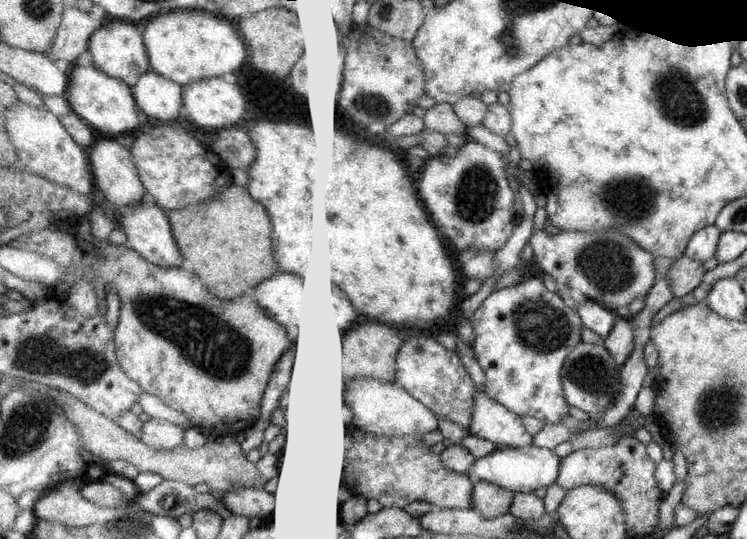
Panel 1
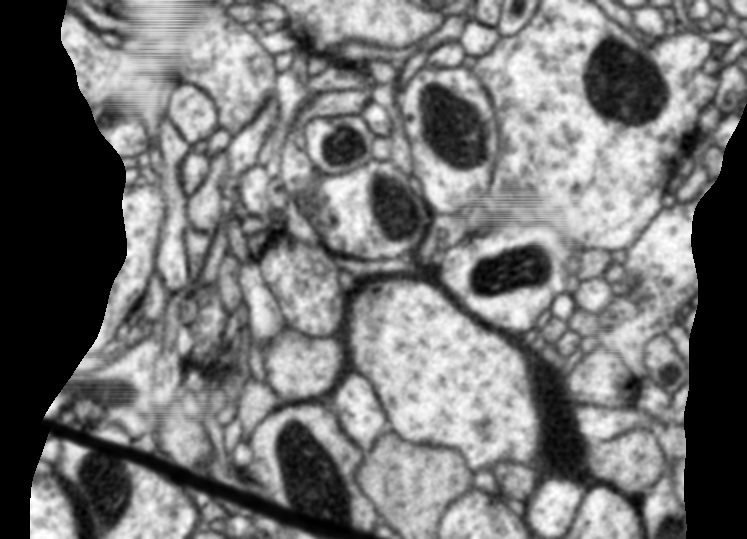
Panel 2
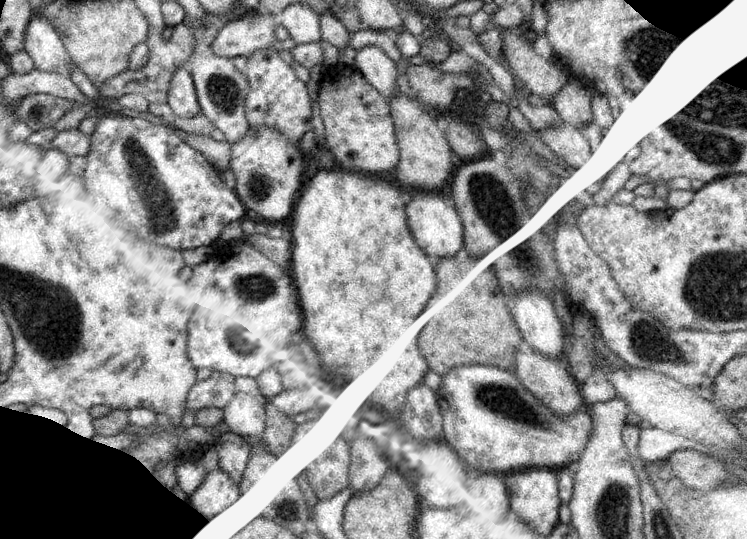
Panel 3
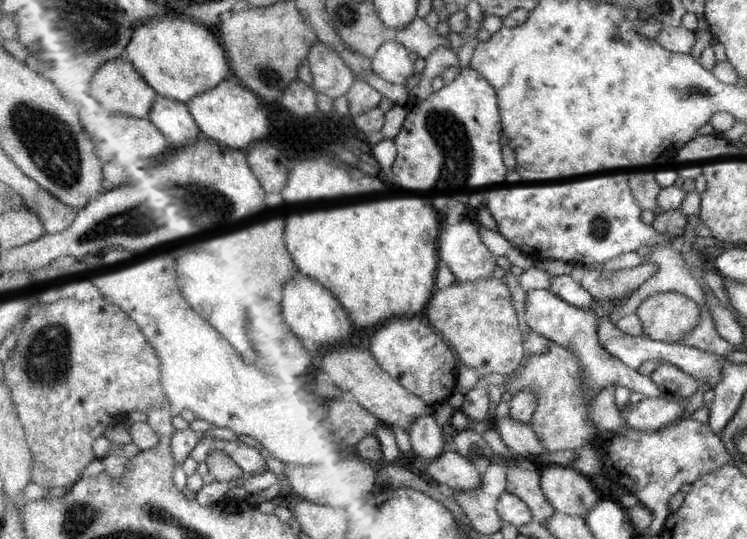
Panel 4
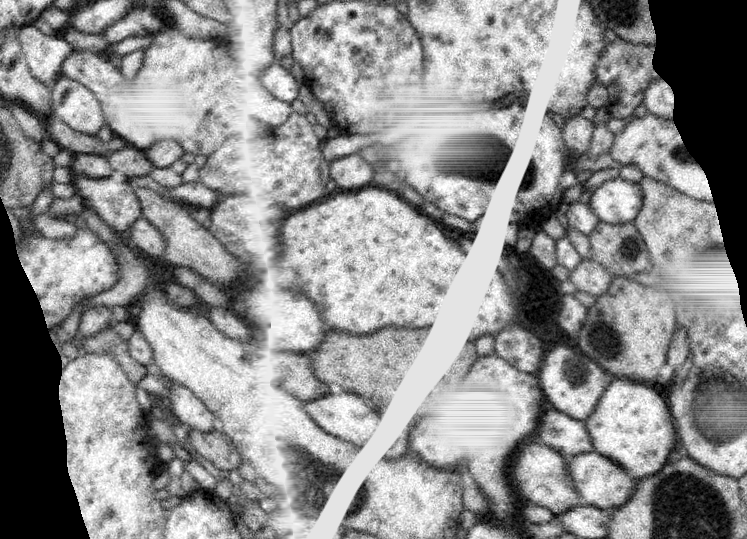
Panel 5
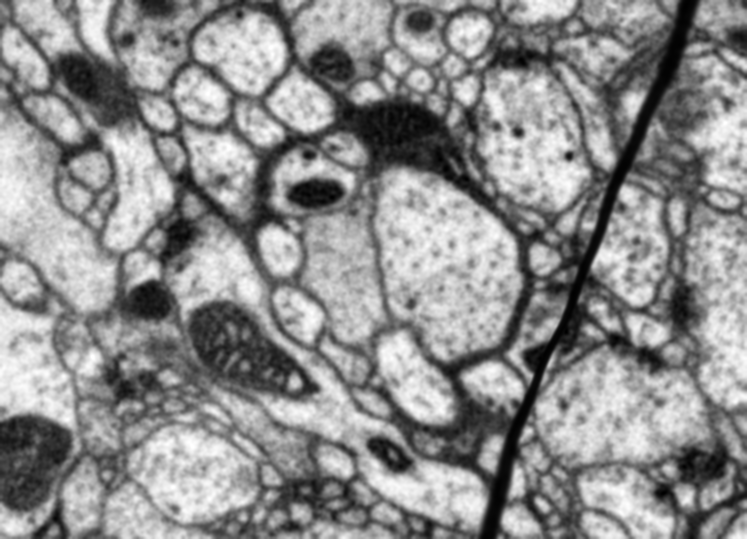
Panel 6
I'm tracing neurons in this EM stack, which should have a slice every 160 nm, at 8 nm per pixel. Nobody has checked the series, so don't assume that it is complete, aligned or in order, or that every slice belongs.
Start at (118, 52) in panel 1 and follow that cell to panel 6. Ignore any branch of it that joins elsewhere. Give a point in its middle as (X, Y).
(202, 98)

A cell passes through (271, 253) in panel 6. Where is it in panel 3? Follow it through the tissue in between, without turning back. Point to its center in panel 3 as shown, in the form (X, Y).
(548, 379)

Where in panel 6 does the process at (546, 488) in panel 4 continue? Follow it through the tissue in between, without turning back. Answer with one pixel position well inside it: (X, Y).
(606, 533)

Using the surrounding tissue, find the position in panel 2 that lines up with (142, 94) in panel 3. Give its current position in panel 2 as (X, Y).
(385, 69)

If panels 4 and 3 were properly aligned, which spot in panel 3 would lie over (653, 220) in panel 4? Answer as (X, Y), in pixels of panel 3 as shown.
(78, 129)

